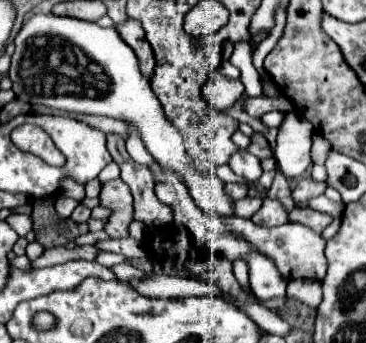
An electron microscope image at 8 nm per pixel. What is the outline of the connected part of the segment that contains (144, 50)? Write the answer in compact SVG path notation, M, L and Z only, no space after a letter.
M128 17L126 21L116 25L116 31L124 39L124 43L132 47L132 51L136 53L136 57L140 61L140 73L148 79L152 75L152 69L154 69L154 55L152 55L150 43L146 41L142 25L136 19Z

